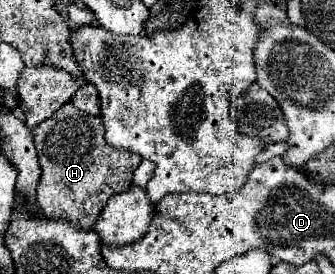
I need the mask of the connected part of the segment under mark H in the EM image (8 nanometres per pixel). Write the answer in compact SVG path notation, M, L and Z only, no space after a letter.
M71 102L63 104L51 118L33 128L43 170L37 186L37 200L45 218L61 218L79 230L91 230L107 200L131 188L133 172L139 166L141 156L107 146L103 132L101 116L87 116Z

